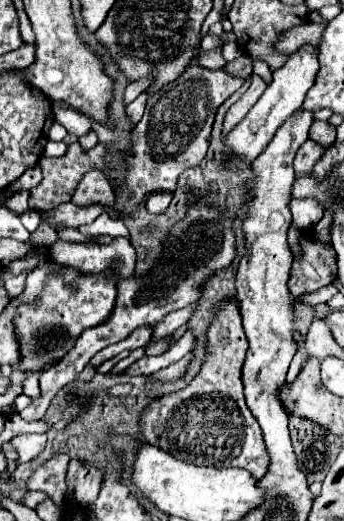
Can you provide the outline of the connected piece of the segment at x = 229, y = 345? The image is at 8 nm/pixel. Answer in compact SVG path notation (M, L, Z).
M218 300L212 310L212 324L206 330L206 358L200 366L198 374L192 378L192 382L178 390L170 392L158 400L154 400L148 408L144 408L140 416L140 432L144 434L146 442L158 446L164 452L170 452L174 458L202 464L202 466L238 466L246 468L254 478L262 478L266 474L268 456L262 440L262 430L248 410L244 402L242 392L242 362L248 350L248 342L242 330L242 322L238 318L238 304L236 302L224 302Z

